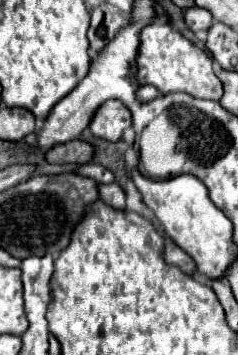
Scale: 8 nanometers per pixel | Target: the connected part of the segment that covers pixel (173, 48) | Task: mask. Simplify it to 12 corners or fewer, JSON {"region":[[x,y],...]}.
{"region":[[170,24],[142,28],[140,86],[222,98],[212,58]]}

